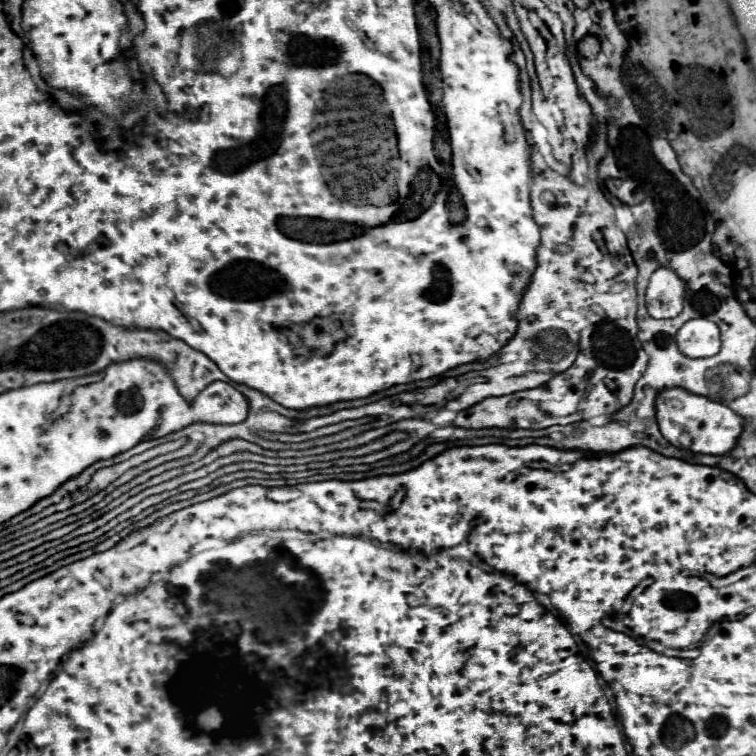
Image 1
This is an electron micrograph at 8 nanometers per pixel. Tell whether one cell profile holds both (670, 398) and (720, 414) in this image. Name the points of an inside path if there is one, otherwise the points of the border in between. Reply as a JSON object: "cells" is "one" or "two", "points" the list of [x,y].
{"cells":"one","points":[[694,408]]}

